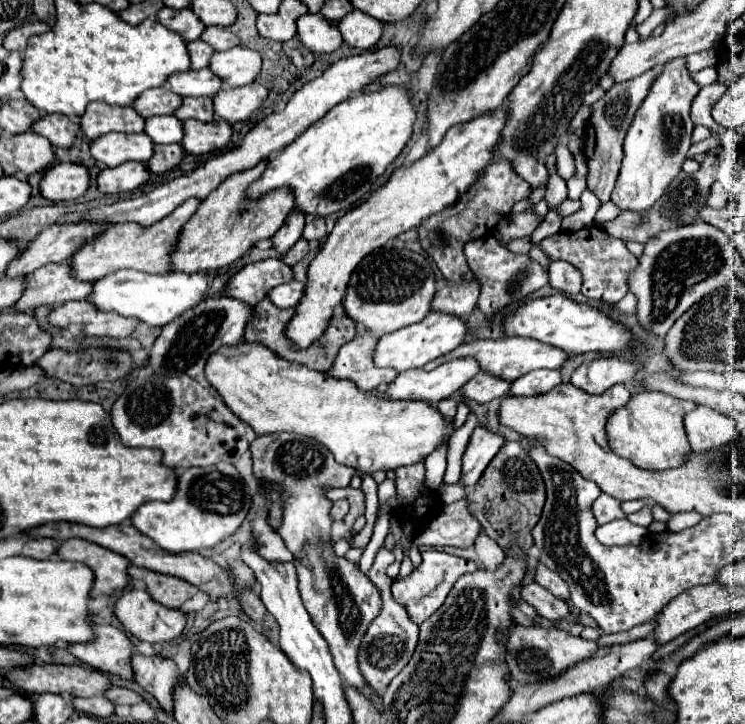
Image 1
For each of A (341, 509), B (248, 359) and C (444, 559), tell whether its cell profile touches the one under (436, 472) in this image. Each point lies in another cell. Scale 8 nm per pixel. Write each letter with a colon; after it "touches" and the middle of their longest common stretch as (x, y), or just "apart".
A: apart
B: touches (433, 451)
C: apart

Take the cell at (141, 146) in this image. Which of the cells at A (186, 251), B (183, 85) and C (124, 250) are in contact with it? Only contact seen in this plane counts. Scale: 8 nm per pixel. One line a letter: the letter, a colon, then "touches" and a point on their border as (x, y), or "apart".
A: apart
B: apart
C: apart

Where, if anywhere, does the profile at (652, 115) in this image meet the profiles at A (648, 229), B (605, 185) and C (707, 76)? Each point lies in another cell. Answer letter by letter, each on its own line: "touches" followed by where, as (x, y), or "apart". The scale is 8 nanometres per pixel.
A: touches (662, 194)
B: touches (629, 129)
C: touches (695, 82)

